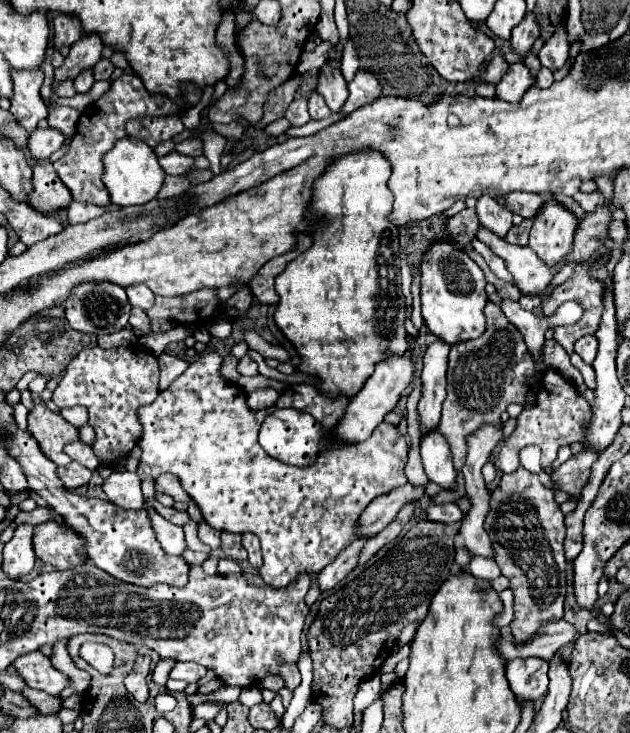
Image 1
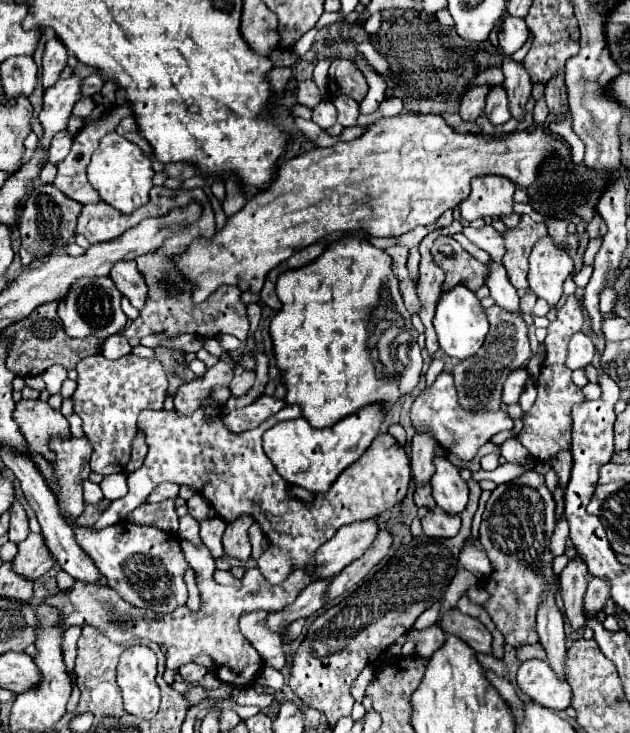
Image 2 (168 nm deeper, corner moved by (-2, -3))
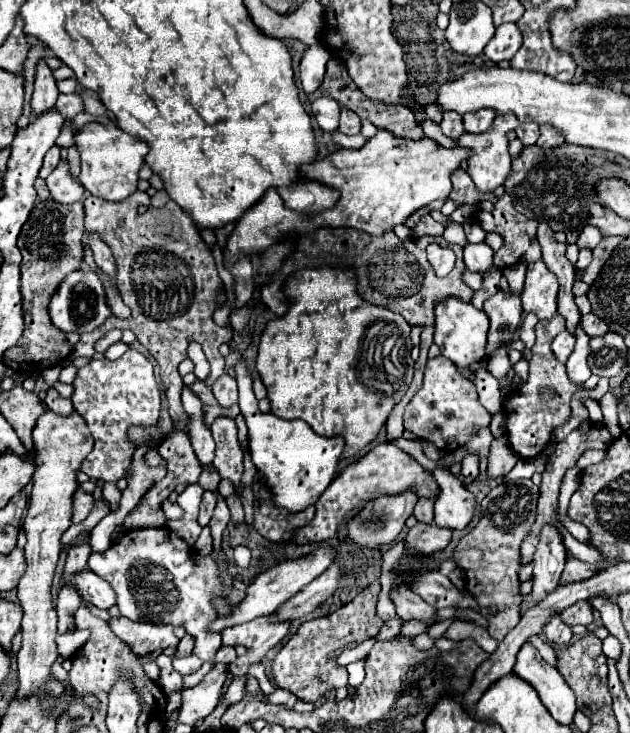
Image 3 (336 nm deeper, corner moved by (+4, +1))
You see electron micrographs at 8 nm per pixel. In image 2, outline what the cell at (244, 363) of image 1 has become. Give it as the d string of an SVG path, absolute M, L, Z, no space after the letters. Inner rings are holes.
M236 366L236 368L234 368L234 380L232 380L232 384L230 384L232 396L242 396L242 394L246 394L246 392L252 388L254 378L256 378L256 374L254 374L252 370L246 370L246 368L242 368L242 366Z

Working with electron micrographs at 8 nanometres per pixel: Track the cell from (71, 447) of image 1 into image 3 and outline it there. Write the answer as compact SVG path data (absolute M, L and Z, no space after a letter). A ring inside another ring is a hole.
M52 410L40 414L34 426L34 446L36 446L36 472L34 472L34 488L30 506L24 520L24 532L28 544L24 548L26 558L26 574L22 574L18 584L18 600L22 606L22 648L18 652L18 694L20 698L36 692L44 682L52 676L52 664L58 658L56 652L56 610L52 606L50 586L54 578L54 568L60 556L60 536L72 524L72 496L78 488L76 474L80 472L82 460L92 450L92 434L86 426L86 420L74 410L68 416L60 416Z

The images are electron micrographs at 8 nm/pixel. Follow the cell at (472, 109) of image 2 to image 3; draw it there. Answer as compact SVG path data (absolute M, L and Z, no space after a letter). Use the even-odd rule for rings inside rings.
M446 112L444 118L442 118L442 122L440 122L440 128L442 128L444 136L448 136L452 140L460 138L460 134L464 132L464 128L462 128L462 116L456 114L456 112Z

